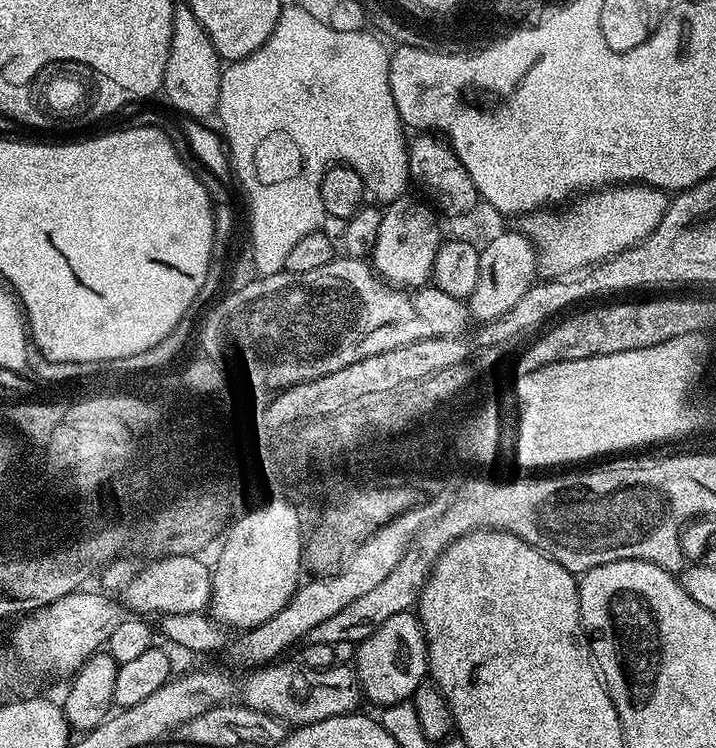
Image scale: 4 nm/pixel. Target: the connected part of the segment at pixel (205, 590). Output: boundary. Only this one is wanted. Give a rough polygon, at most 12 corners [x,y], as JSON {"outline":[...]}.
{"outline":[[197,556],[145,563],[122,589],[133,613],[194,614],[212,602]]}

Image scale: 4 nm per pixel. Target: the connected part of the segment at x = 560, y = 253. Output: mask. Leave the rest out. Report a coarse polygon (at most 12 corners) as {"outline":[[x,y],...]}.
{"outline":[[605,186],[525,215],[548,278],[609,260],[662,222],[669,193]]}

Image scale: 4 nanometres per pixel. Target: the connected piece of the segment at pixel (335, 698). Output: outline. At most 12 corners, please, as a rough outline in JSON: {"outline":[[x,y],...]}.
{"outline":[[343,662],[266,664],[245,675],[247,708],[299,726],[361,707]]}

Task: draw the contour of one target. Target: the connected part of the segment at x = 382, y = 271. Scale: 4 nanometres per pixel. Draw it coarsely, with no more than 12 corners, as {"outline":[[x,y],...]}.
{"outline":[[405,194],[383,209],[370,257],[405,290],[431,281],[437,213]]}

